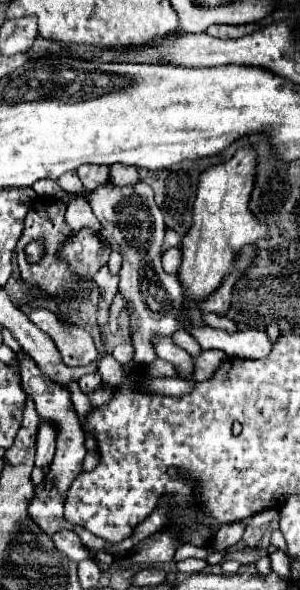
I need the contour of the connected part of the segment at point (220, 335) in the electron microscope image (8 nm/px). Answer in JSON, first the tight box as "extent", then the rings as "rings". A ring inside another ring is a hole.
{"extent":[194,327,272,359],"rings":[[[194,327],[194,339],[204,349],[220,349],[226,355],[260,359],[266,357],[272,349],[272,343],[262,329],[242,329],[236,333],[212,329],[212,327]]]}

